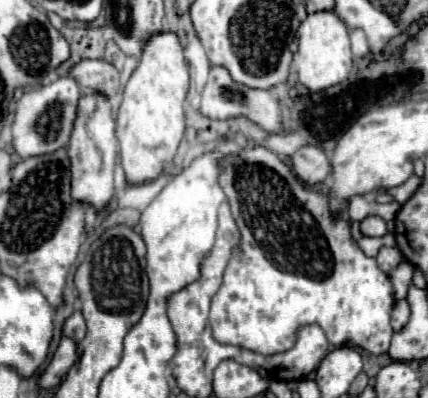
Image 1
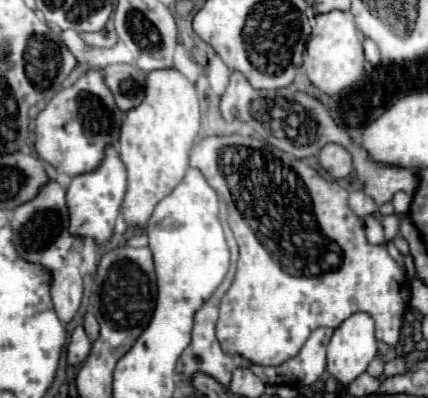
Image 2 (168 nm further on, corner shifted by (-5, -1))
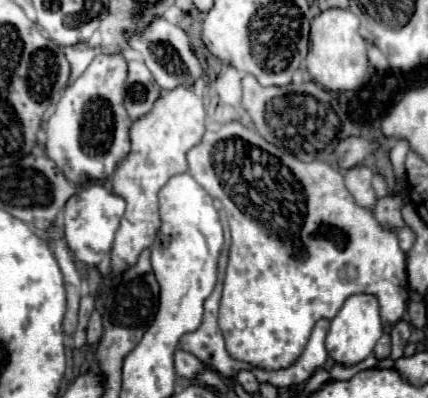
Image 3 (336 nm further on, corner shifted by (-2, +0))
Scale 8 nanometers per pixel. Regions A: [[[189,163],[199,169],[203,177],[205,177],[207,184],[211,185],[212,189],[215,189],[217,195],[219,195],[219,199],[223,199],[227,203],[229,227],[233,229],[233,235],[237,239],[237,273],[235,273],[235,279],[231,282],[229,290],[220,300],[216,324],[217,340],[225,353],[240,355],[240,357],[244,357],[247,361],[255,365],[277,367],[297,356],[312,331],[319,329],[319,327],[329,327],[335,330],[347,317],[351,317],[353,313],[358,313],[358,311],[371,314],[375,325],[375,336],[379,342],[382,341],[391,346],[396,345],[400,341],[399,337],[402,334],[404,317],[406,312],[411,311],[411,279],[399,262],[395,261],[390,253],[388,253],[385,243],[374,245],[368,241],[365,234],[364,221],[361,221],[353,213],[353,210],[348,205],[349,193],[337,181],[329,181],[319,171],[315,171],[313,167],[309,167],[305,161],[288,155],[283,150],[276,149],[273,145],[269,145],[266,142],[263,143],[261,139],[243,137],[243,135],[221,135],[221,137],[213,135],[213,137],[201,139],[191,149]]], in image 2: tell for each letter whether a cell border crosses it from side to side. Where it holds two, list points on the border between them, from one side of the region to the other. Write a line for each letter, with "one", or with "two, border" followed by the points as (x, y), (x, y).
A: one

